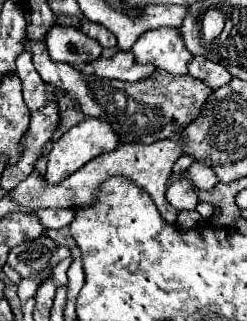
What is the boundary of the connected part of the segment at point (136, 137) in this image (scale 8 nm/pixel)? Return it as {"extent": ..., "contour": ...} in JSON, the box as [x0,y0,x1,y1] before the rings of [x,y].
{"extent":[26,41,212,143],"contour":[[[26,41],[26,49],[30,49],[34,55],[32,63],[46,83],[54,85],[62,93],[68,93],[84,117],[94,117],[110,123],[122,143],[154,143],[158,139],[172,137],[180,129],[186,129],[194,117],[198,117],[202,105],[212,93],[206,83],[194,79],[192,75],[170,75],[162,69],[156,69],[144,81],[134,81],[134,85],[118,79],[96,79],[94,75],[84,75],[72,65],[50,61],[46,45],[40,41]]]}

